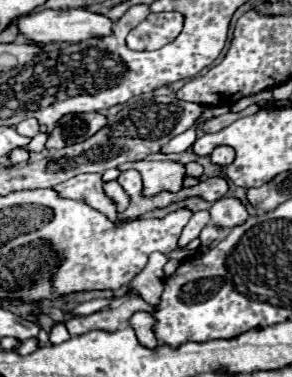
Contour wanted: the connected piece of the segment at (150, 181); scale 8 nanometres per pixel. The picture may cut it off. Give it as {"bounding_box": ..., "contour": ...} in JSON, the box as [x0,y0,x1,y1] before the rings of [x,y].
{"bounding_box":[118,155,201,197],"contour":[[[159,155],[147,157],[137,163],[124,163],[118,166],[121,171],[131,168],[137,169],[143,177],[143,197],[155,197],[163,191],[179,191],[181,187],[192,187],[201,181],[185,175],[185,163]]]}

